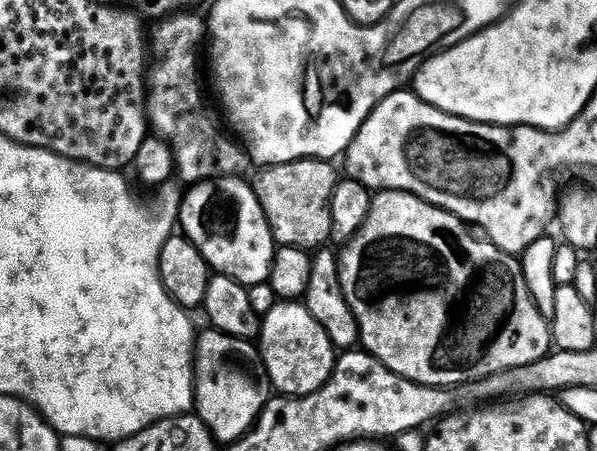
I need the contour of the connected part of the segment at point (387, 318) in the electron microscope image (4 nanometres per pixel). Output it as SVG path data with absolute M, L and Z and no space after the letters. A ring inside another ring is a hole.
M391 189L378 191L371 196L368 219L357 235L347 242L341 250L338 261L338 279L342 285L346 305L358 324L360 345L365 352L370 353L384 367L391 369L396 375L414 381L417 385L430 385L433 389L450 389L454 385L469 386L476 381L483 381L505 369L528 367L552 352L552 338L547 314L541 313L540 305L529 293L528 283L522 274L522 263L517 256L500 251L491 241L481 236L473 237L465 221L456 215L444 211L438 205L428 203L411 193L397 193Z

